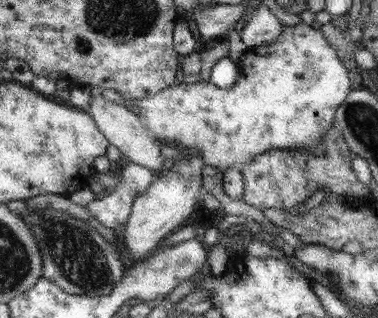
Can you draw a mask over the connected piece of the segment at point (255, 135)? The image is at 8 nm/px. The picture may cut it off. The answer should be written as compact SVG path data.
M300 22L296 26L285 26L273 45L248 47L246 56L238 67L237 82L231 89L219 89L211 81L199 81L191 85L177 83L161 93L143 99L124 98L129 109L133 109L146 128L149 128L164 144L180 143L193 148L213 167L224 169L248 164L260 153L269 149L301 148L306 152L316 148L329 128L335 125L337 108L348 98L351 91L349 71L342 59L337 57L331 42L315 25Z

